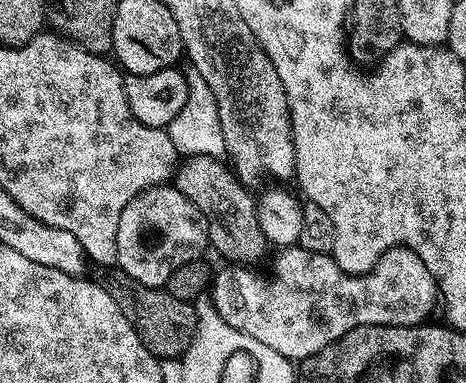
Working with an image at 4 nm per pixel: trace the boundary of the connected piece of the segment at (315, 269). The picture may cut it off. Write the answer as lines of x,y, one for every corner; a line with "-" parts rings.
299,245
287,248
288,275
281,279
263,279
248,265
224,265
215,272
210,288
211,300
216,304
216,312
234,329
254,337
257,345
270,345
274,353
299,361
309,359
314,353
326,349
355,327
366,325
386,325
387,327
419,327
427,324
432,310
438,307
436,278
426,269
422,257
409,247
391,247
371,271
365,275
351,275
343,271
332,260
331,255
310,253

